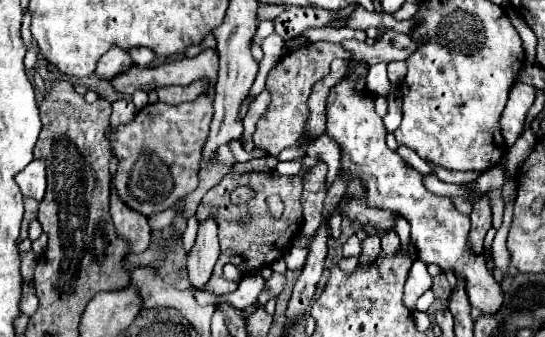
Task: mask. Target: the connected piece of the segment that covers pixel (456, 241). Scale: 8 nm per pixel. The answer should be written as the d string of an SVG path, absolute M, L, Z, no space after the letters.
M358 62L350 76L342 78L326 98L326 134L340 148L340 176L344 180L358 178L366 192L366 204L374 208L386 208L404 216L412 226L412 242L418 250L418 258L426 264L434 262L442 272L460 274L466 284L468 300L482 314L494 314L502 306L500 284L486 268L484 254L476 254L470 248L470 218L462 216L450 198L436 196L424 186L424 176L412 168L398 152L386 144L386 128L382 118L374 110L374 94L368 90L356 90L358 78L368 74L368 64Z

